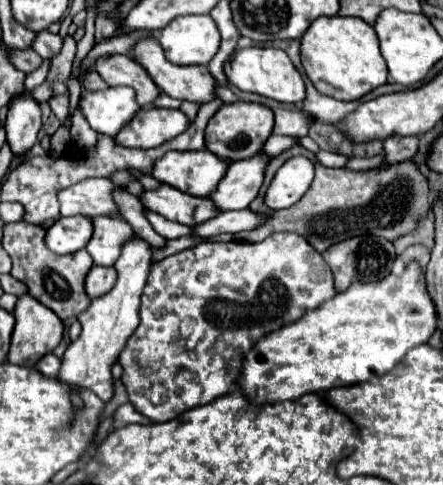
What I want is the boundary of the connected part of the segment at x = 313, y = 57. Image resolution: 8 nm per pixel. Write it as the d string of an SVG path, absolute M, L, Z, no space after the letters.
M321 17L311 23L301 39L301 63L319 93L355 101L387 83L387 65L379 51L375 29L359 17Z

